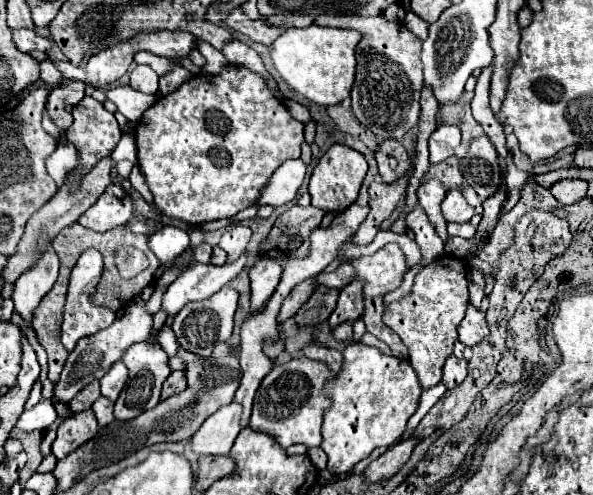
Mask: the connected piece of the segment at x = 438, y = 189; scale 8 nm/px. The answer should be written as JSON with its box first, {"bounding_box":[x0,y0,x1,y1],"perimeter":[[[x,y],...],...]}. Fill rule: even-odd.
{"bounding_box":[417,180,447,242],"perimeter":[[[427,180],[425,184],[421,184],[419,186],[419,190],[417,190],[417,198],[419,198],[419,204],[425,208],[425,212],[427,212],[427,216],[429,216],[429,222],[435,226],[435,230],[437,230],[437,234],[443,238],[443,242],[447,240],[447,222],[445,222],[445,218],[443,218],[443,214],[441,214],[441,202],[443,202],[443,198],[445,198],[445,194],[447,194],[447,190],[445,190],[445,186],[439,182],[439,180]]]}

